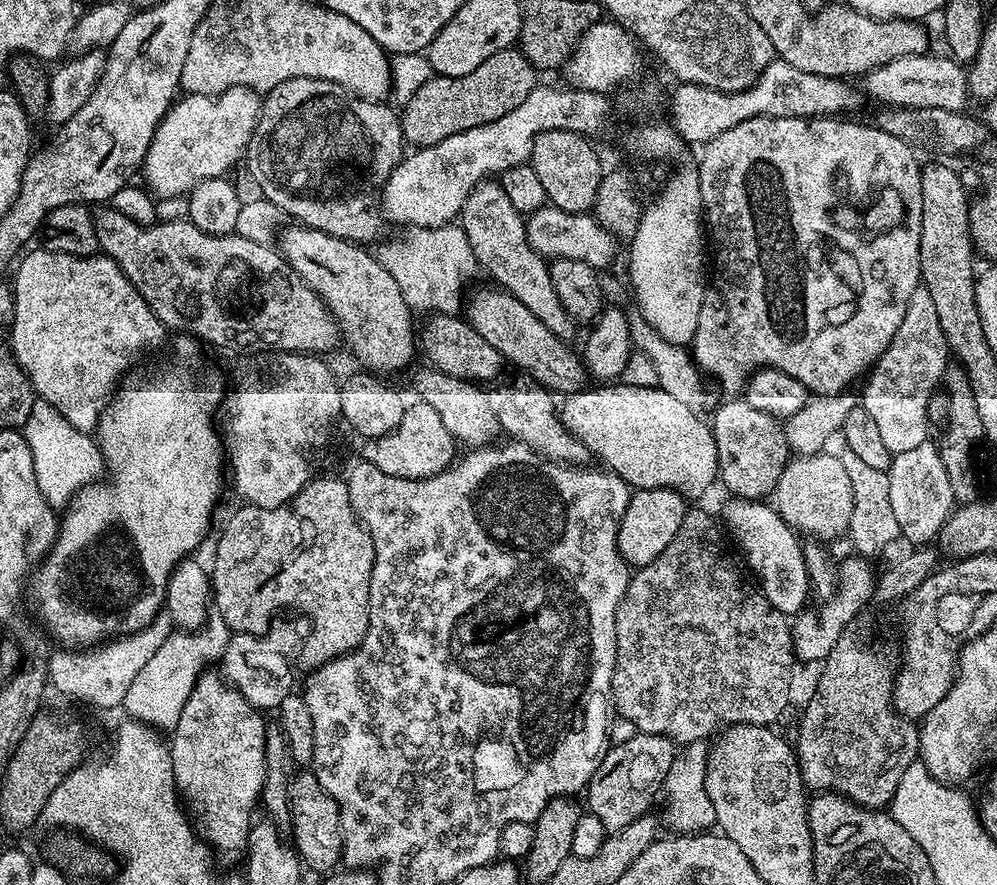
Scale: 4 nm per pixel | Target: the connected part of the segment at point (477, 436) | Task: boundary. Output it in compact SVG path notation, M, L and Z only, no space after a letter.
M424 366L413 378L412 388L420 395L417 396L419 403L432 407L438 413L438 418L442 418L442 423L446 425L446 430L450 430L457 445L466 445L470 450L489 447L497 441L496 436L501 435L500 423L490 408L487 393L471 381L459 380L436 368Z

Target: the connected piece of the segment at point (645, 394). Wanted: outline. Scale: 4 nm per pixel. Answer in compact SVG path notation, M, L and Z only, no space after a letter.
M596 386L593 392L576 392L565 399L568 400L565 404L563 401L559 409L560 421L566 426L568 433L578 442L582 442L582 446L586 446L595 459L597 456L611 475L621 476L628 483L629 489L668 488L688 502L706 495L720 475L718 446L712 437L711 427L658 386L612 387L616 386Z

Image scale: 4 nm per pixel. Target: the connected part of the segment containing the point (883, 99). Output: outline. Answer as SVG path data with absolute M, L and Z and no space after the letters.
M910 55L906 58L894 58L894 62L886 62L886 66L880 66L864 73L862 77L863 95L867 99L869 96L870 99L884 104L880 106L937 108L951 112L964 112L967 109L967 104L970 104L968 77L965 69L957 64L951 55L932 55Z

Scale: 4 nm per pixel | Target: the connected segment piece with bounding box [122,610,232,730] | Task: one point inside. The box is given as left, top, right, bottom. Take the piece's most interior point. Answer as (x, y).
(156, 696)

